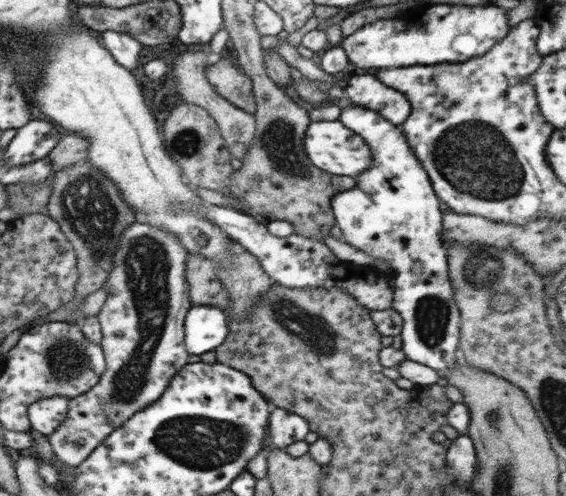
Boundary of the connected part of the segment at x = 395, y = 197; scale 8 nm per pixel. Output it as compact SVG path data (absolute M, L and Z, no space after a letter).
M356 105L341 109L339 120L364 138L371 149L372 160L368 169L355 178L356 184L351 190L334 194L332 211L336 224L342 230L346 243L387 260L394 269L394 274L391 275L395 288L392 307L403 319L400 335L404 354L410 360L422 362L436 371L450 372L460 366L457 363L461 360L460 310L454 300L454 290L448 275L447 250L441 239L443 213L440 211L440 200L433 190L428 172L410 150L400 124L393 124L378 112Z

